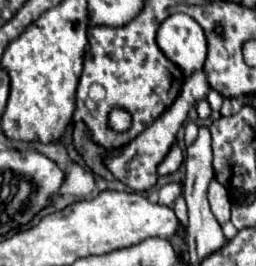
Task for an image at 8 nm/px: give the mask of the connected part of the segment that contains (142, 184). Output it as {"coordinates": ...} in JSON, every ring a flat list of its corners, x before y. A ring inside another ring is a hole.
{"coordinates":[[202,70,194,72,194,74,186,80,186,84,182,86,182,92,180,92,180,96,176,98,176,102,172,104,172,108,168,108,162,116,158,116,158,120,156,120,154,124,150,124,142,134,138,134,130,144,126,144,120,154,116,154,116,156,114,156,114,154,108,154,108,156,102,158,102,162,106,164,106,168,108,168,120,182,126,182,126,186,130,186,132,190,144,192,144,190,148,190,150,186,154,186,156,180,158,180,158,174,156,174,158,162,168,154,168,150,170,150,170,146,172,146,172,142,174,142,174,138,176,138,176,134,178,134,182,122,184,122,186,116,188,116,188,110,190,110,198,100,206,98,208,90,210,90,210,84,208,84,208,80,206,80,206,74,204,74]]}

